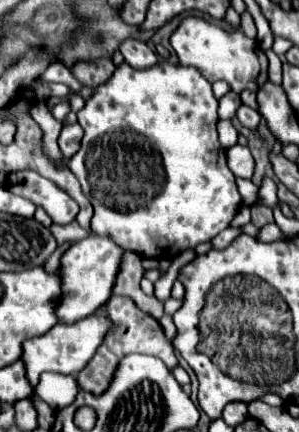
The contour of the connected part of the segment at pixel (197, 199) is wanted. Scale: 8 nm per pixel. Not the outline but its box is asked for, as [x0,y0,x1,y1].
[67,61,241,259]

